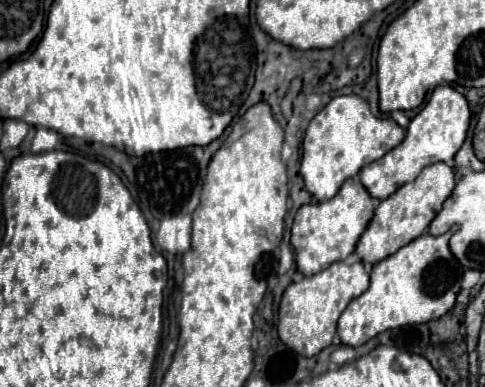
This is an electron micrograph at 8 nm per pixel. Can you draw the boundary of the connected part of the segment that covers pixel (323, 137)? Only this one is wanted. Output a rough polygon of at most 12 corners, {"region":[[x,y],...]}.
{"region":[[358,95],[308,125],[300,175],[318,201],[402,143]]}

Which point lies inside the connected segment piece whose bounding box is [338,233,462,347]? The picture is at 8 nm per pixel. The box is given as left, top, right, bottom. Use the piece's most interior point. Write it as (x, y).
(418, 283)

